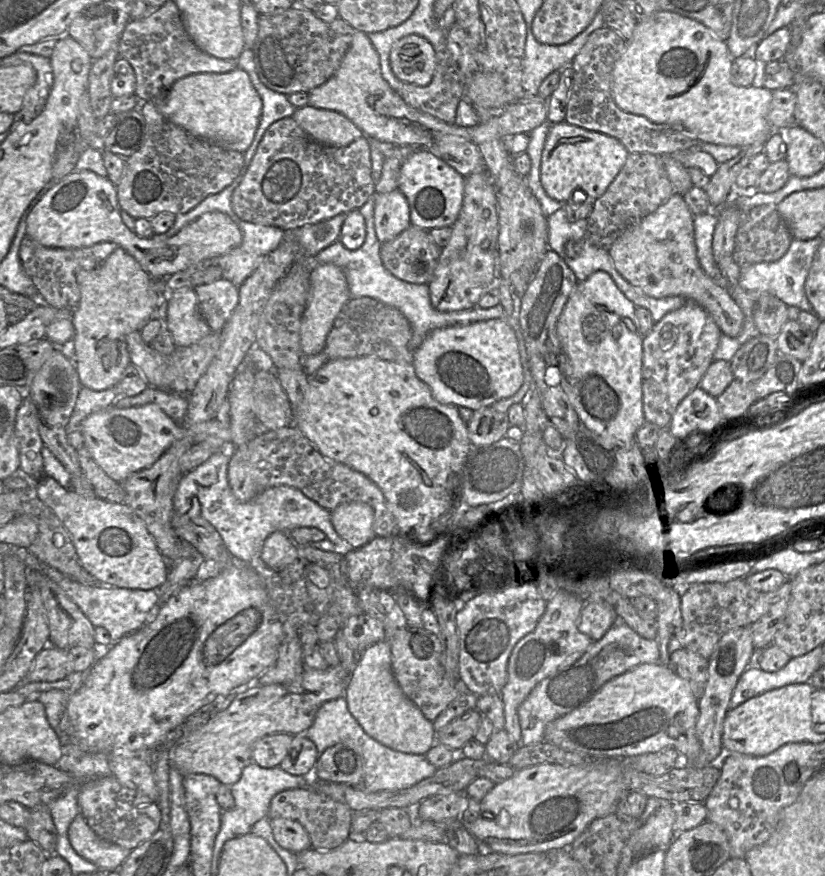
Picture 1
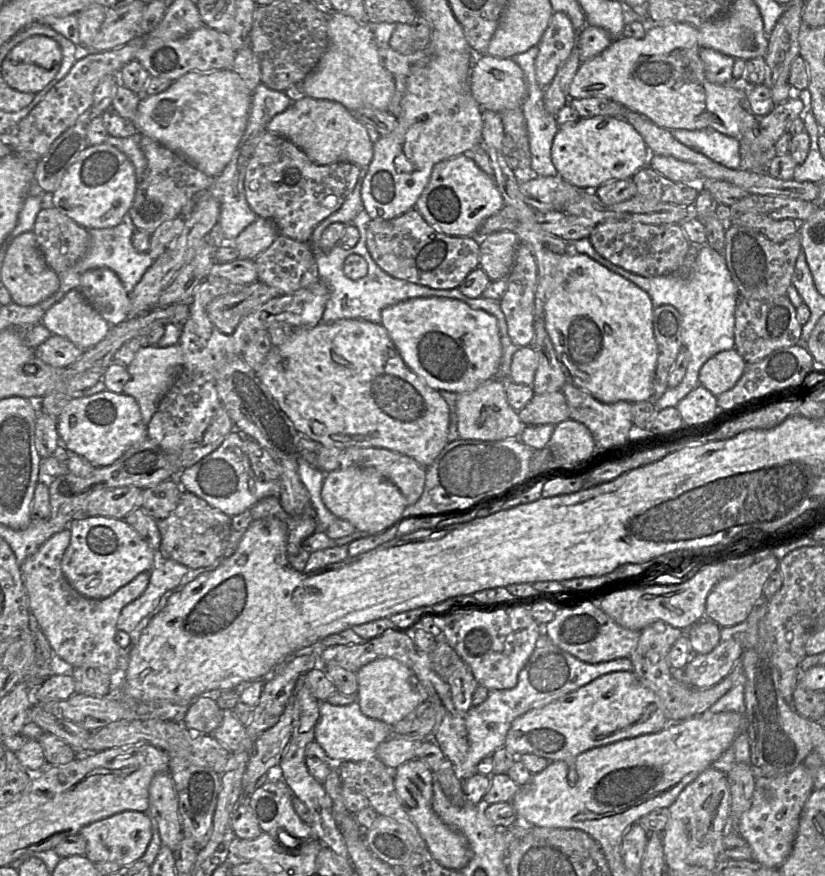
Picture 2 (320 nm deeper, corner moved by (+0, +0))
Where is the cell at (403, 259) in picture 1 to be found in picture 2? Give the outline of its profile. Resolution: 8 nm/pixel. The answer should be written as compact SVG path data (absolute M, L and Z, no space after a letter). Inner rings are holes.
M415 208L388 220L371 220L367 227L366 246L371 257L379 267L390 276L433 289L458 288L466 276L479 267L478 237L449 236L431 225Z

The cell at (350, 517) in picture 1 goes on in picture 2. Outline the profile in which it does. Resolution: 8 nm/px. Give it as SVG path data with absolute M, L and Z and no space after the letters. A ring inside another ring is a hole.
M350 467L325 475L321 488L325 507L337 518L350 522L359 532L377 535L403 518L407 502L399 489L374 468Z

